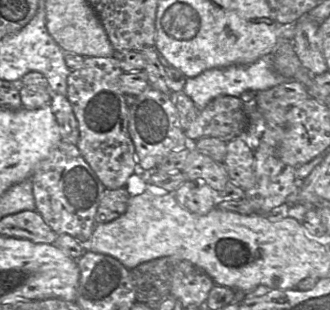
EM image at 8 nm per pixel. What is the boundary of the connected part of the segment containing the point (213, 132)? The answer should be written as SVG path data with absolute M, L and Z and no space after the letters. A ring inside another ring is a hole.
M183 90L171 94L178 111L180 125L189 141L213 137L227 143L235 138L244 138L246 136L254 103L244 105L239 97L224 95L213 99L204 109L199 110Z

